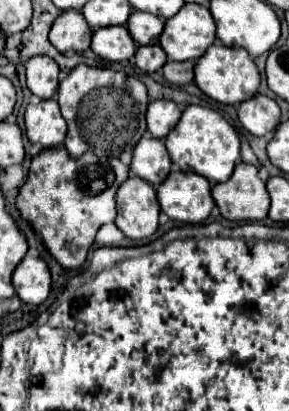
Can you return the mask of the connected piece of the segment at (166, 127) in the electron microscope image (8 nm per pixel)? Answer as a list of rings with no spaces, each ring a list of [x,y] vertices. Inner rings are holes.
[[[160,99],[148,105],[148,113],[146,113],[148,131],[156,139],[164,139],[170,133],[170,129],[178,123],[178,119],[180,119],[180,109],[172,101]]]

